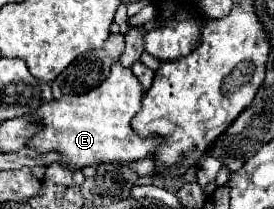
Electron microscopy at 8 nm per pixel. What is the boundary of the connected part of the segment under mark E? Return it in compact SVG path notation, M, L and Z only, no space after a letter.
M117 62L115 68L111 68L111 76L99 88L41 104L33 116L43 122L43 130L35 134L27 146L37 148L39 152L61 152L63 164L71 170L79 170L95 162L135 162L151 158L157 152L157 146L163 144L163 136L143 138L131 128L131 120L141 110L143 96L145 88L131 68L123 68Z

